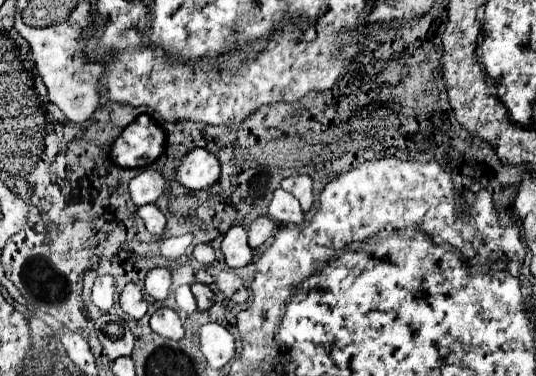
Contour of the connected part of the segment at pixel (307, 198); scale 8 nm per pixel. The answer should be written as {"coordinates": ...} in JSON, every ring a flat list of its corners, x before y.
{"coordinates":[[295,175,281,181,281,187,297,197,301,209,307,213,313,207,313,179,309,175]]}

